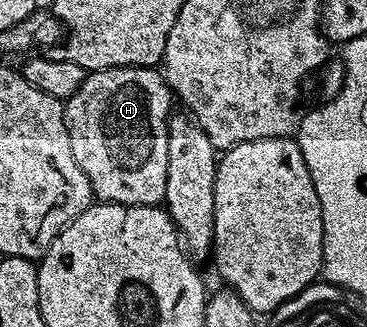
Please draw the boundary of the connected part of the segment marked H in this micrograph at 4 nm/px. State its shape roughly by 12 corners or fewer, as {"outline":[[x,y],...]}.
{"outline":[[156,67],[89,72],[64,101],[98,201],[157,206],[171,93]]}

